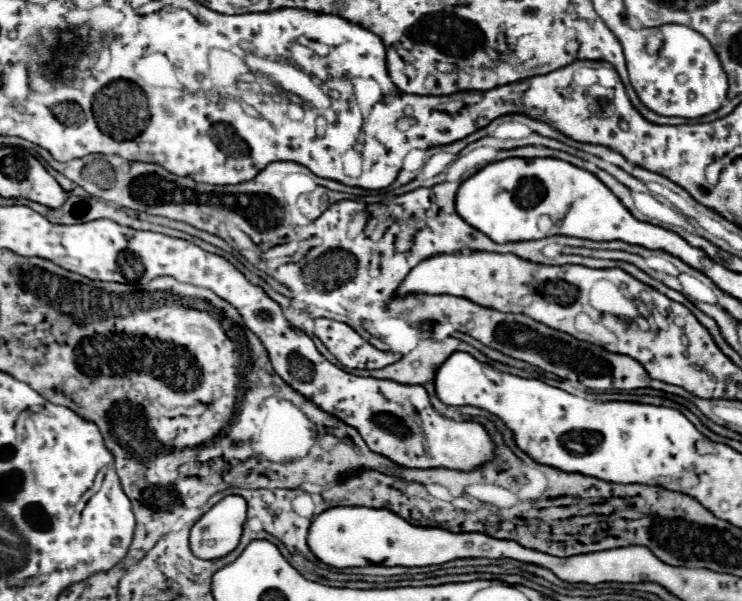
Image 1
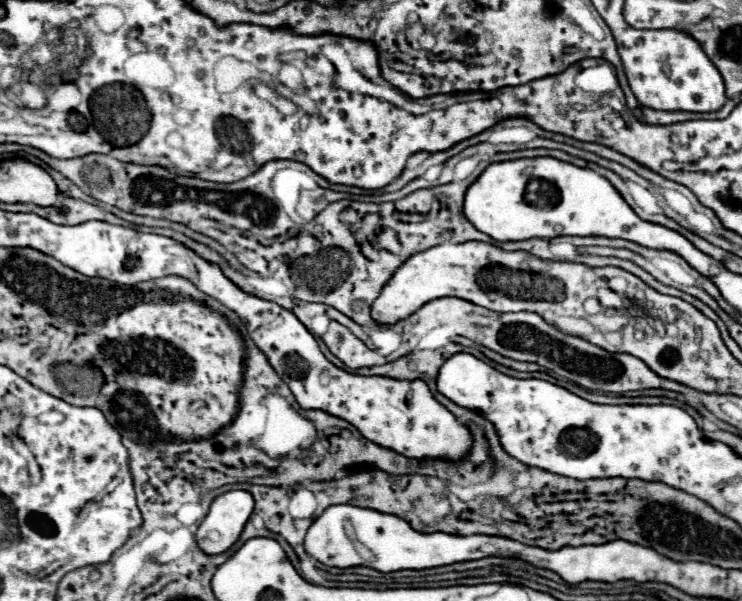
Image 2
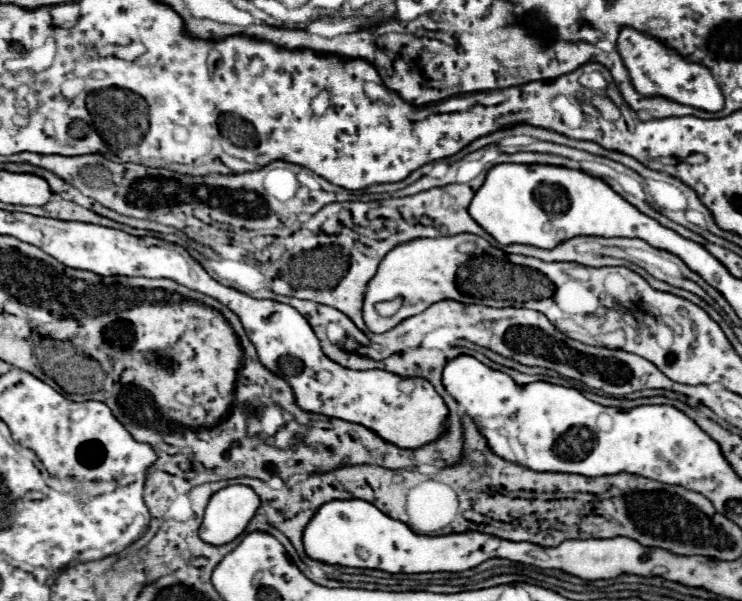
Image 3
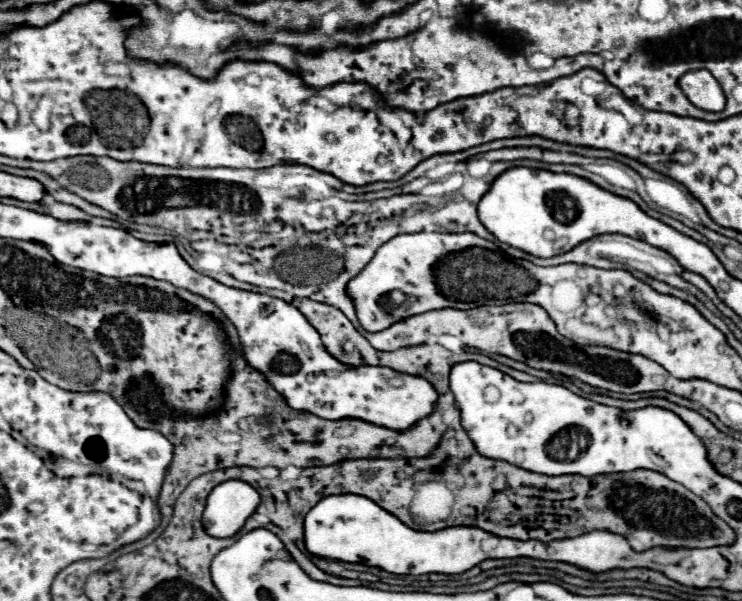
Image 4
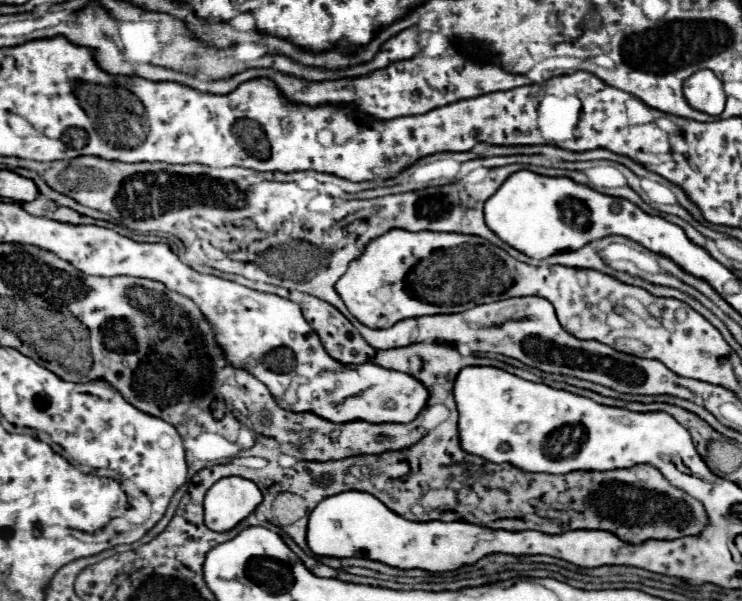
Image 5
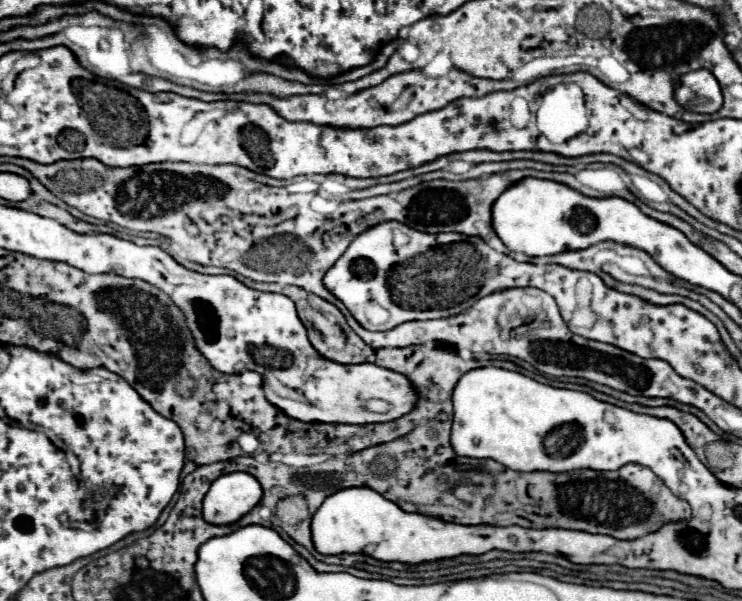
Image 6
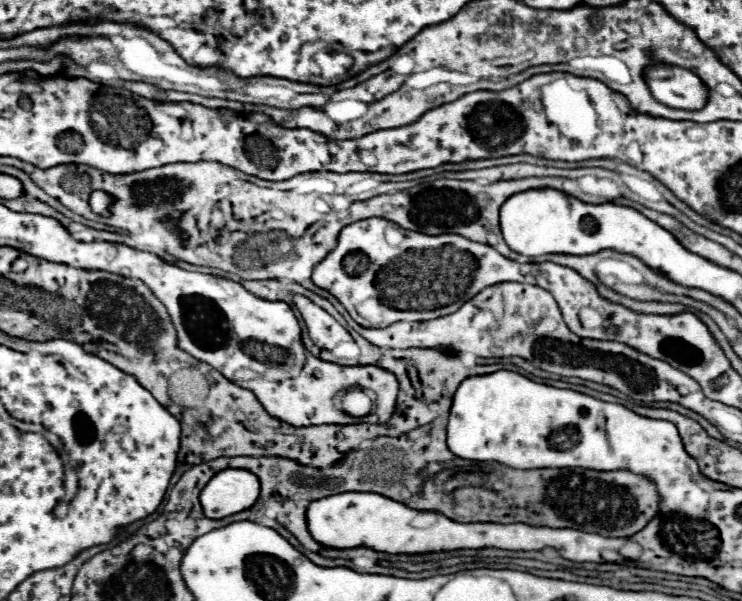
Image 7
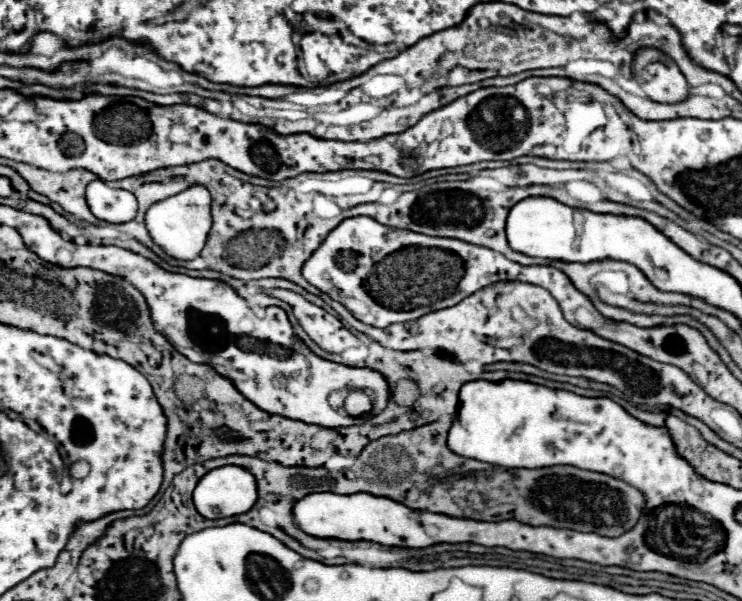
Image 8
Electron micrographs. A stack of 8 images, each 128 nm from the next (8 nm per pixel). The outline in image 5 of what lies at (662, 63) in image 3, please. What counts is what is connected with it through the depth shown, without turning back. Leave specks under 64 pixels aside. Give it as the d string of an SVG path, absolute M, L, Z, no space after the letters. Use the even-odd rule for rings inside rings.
M700 70L684 82L684 96L692 108L710 116L722 114L726 104L722 82L708 70Z

